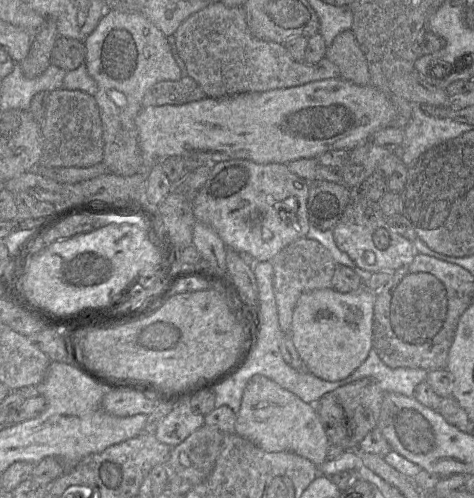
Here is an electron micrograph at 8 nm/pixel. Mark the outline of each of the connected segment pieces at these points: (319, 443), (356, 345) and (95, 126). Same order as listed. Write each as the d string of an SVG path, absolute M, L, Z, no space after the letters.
M254 375L243 391L235 433L266 452L293 452L318 467L327 460L330 442L314 404L304 402L294 393L262 375Z
M363 287L350 293L316 289L301 295L294 308L289 335L305 369L326 381L348 377L372 348L376 293Z
M63 87L50 91L41 134L43 149L40 166L90 167L102 162L104 143L99 107L95 97L84 91Z

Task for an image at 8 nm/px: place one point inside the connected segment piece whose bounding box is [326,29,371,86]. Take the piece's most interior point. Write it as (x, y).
(344, 52)

